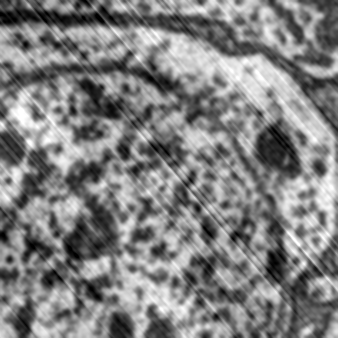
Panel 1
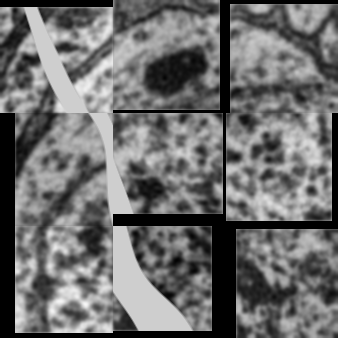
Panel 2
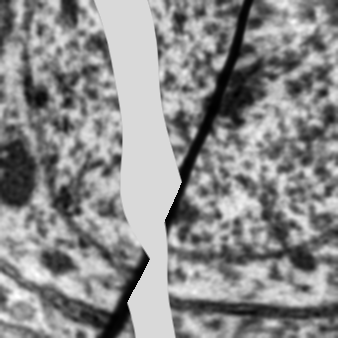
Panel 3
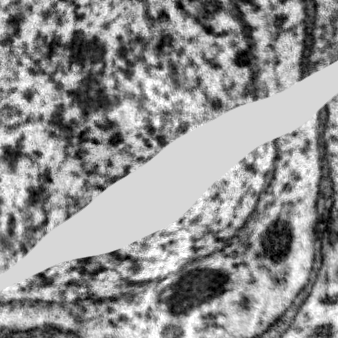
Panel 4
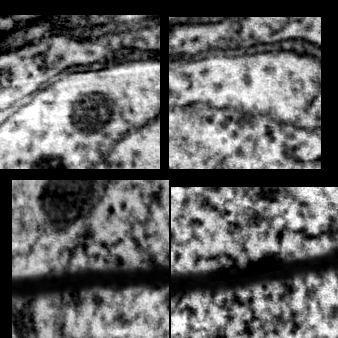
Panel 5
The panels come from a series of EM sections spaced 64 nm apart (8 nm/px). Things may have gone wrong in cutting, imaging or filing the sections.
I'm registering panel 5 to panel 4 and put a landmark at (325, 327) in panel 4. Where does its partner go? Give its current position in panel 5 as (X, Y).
(14, 69)

